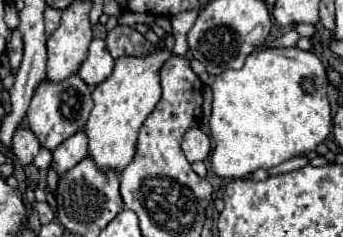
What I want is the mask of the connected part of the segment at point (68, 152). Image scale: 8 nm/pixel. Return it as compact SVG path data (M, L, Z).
M85 132L73 134L73 138L65 140L57 150L53 150L51 168L57 170L59 176L65 176L69 168L79 164L87 156L87 136Z

